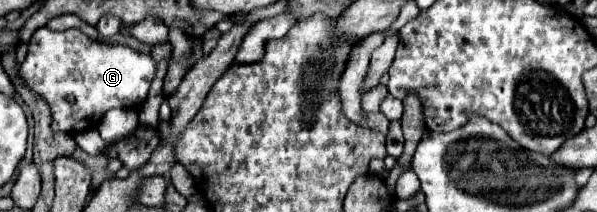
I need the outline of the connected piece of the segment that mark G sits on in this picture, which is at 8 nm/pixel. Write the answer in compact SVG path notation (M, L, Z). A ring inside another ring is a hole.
M39 28L29 40L29 52L21 64L21 72L29 72L29 86L49 102L53 130L77 132L85 126L87 130L95 130L103 114L111 108L139 108L157 76L157 60L125 44L91 40L79 28L63 32ZM67 96L75 96L73 106L67 104Z

